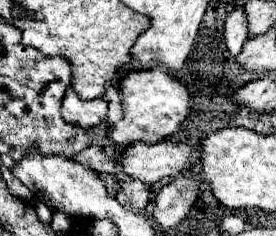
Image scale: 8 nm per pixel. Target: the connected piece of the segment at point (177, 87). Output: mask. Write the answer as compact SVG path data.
M161 69L131 71L119 81L119 89L123 93L123 99L121 99L123 117L115 125L109 125L109 131L107 131L107 137L115 145L127 145L135 141L143 141L143 143L163 141L189 115L191 103L193 103L189 89L177 79L173 79L171 75L163 73Z

